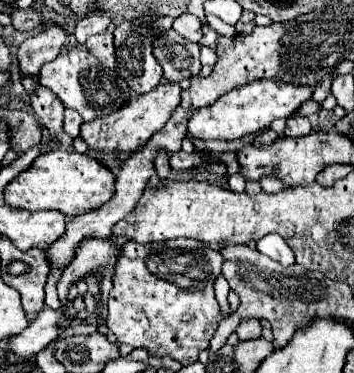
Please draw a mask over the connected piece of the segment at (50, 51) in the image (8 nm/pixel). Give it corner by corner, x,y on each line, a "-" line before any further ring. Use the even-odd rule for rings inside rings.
49,23
35,37
25,39
17,53
21,73
35,77
43,67
43,63
53,61
59,55
67,39
69,39
67,29
57,23

